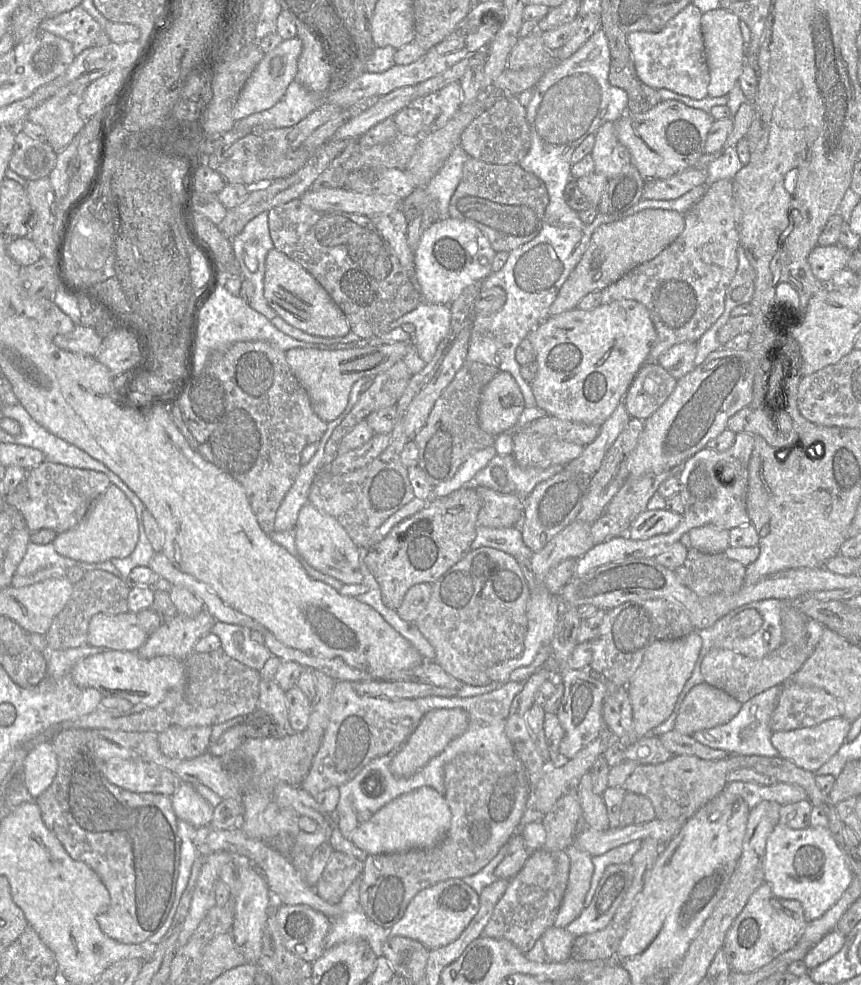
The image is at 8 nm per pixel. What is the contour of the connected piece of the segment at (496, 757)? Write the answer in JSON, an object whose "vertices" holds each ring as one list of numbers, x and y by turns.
{"vertices":[[463,753,444,767,444,798,451,811,451,825,444,839,430,849,369,855,364,861,359,902,366,916,384,929,390,929,404,915,410,901,420,891,449,879,462,879,478,873,516,832,529,806,530,787,524,765,516,755]]}

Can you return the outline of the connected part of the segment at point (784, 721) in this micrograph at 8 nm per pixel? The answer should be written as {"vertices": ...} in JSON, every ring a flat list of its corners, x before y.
{"vertices":[[787,681,782,684,769,726,773,732,791,731,836,717,842,717,842,707,831,694]]}

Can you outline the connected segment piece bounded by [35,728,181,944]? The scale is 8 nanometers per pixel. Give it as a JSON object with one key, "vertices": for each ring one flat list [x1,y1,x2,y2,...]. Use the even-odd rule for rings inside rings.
{"vertices":[[91,729,59,730,51,740,58,762,56,776,35,802,46,827,76,861,88,865,101,879,110,896,106,912,97,916,102,932,121,943,143,944,165,923,175,898,180,867,181,839,171,797,160,793,135,793,110,783,102,772,104,761,92,749]]}

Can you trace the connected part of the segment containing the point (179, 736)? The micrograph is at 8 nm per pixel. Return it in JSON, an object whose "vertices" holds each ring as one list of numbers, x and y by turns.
{"vertices":[[173,725,158,733,161,752,169,758,187,760,204,754,210,744,212,726]]}

